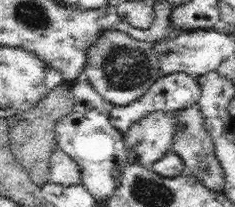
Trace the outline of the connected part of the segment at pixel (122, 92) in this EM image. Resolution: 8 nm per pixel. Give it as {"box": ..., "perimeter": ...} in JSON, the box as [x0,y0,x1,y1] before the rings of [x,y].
{"box":[82,32,162,107],"perimeter":[[[106,32],[101,39],[97,47],[91,49],[89,65],[82,77],[89,80],[111,105],[125,107],[136,103],[162,77],[161,62],[155,45],[136,41],[119,32]]]}

